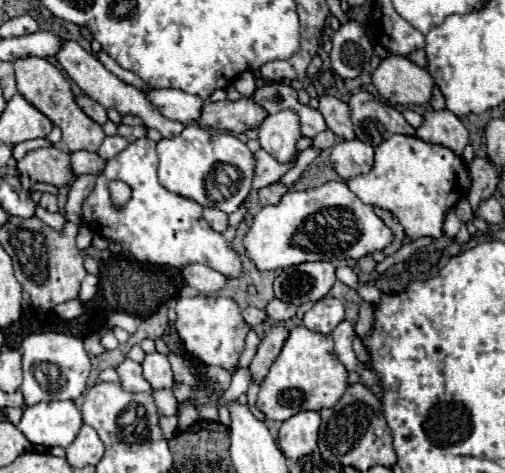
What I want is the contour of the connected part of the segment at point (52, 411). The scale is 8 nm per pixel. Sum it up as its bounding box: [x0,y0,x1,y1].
[17,400,83,448]

